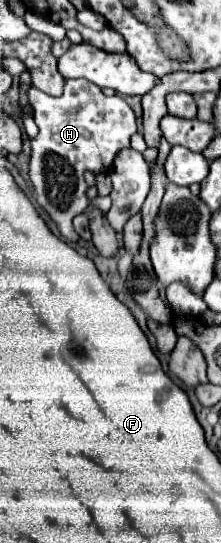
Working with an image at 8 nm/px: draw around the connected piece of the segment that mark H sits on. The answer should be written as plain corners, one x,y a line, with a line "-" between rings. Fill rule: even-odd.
82,78
66,80
63,94
58,98
36,90
32,84
27,95
34,110
34,122
40,130
38,136
30,140
32,156
28,172
36,200
58,224
60,234
70,242
78,242
80,236
72,228
72,218
82,214
90,204
84,172
108,172
114,156
130,146
130,136
136,132
134,112
122,96
106,96
96,84

